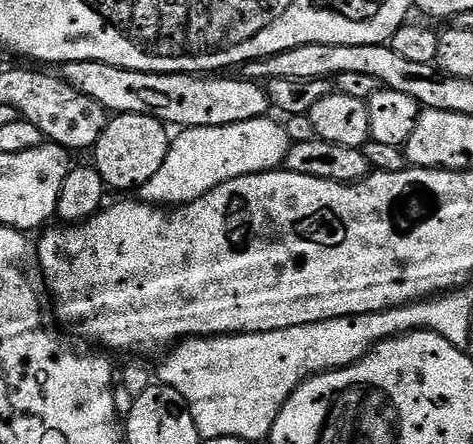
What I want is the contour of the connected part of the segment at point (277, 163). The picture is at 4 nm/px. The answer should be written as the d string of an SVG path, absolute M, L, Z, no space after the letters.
M268 115L265 117L258 117L257 119L248 119L246 123L229 123L225 127L193 127L192 129L185 129L175 134L170 138L167 146L167 154L165 155L165 163L161 163L161 171L157 171L157 175L153 175L153 179L149 179L144 185L139 186L137 190L137 197L140 201L146 201L149 205L157 205L160 207L178 207L187 205L191 201L201 199L201 195L209 195L209 191L213 191L213 187L221 187L221 183L229 183L229 179L241 179L245 175L253 175L254 173L269 173L284 164L286 155L290 151L292 143L289 135L285 131L283 121L277 119L274 121L274 116Z

